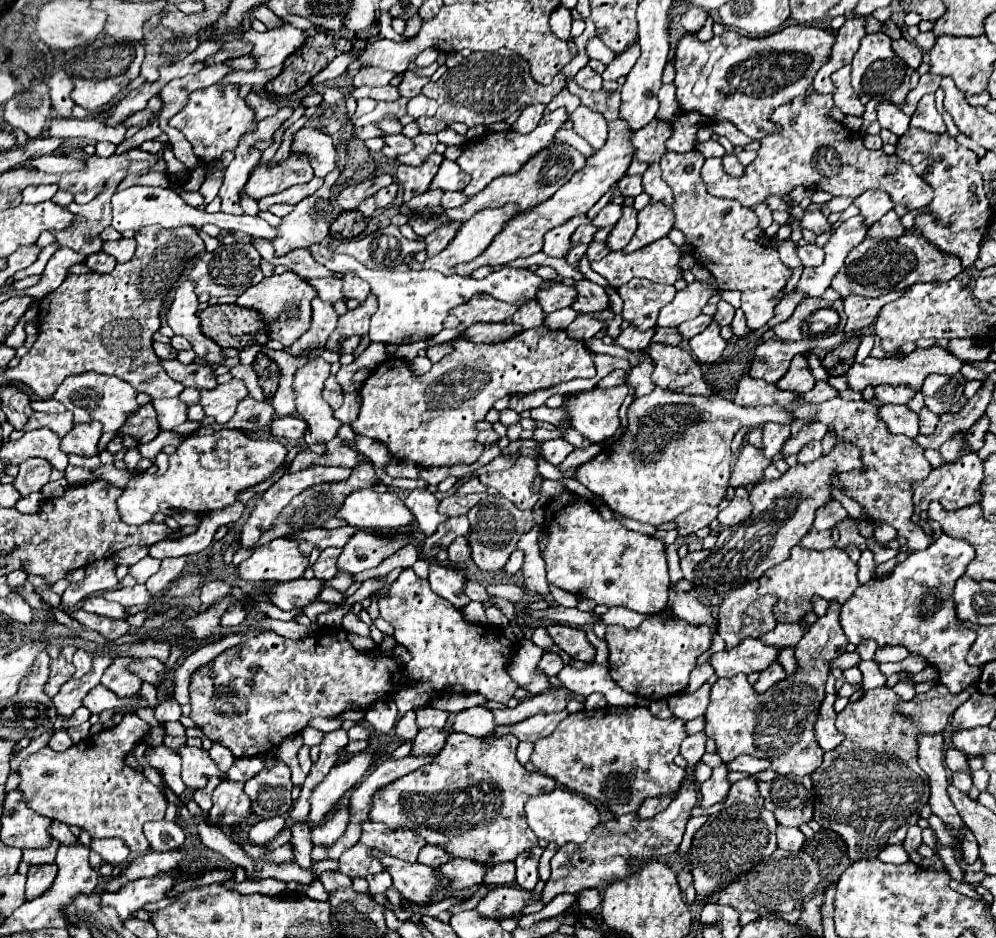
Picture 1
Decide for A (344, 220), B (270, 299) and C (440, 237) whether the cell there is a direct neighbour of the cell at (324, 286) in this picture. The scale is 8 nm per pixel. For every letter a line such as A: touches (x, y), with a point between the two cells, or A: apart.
A: apart
B: touches (310, 286)
C: apart

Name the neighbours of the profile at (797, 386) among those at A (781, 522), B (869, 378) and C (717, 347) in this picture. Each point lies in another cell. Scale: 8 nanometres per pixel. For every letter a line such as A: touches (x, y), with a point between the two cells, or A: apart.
A: apart
B: apart
C: apart

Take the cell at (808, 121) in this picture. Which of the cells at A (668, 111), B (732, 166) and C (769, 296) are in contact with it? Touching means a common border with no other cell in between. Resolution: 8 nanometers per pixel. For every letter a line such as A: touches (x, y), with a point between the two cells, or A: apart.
A: apart
B: touches (729, 174)
C: touches (716, 195)

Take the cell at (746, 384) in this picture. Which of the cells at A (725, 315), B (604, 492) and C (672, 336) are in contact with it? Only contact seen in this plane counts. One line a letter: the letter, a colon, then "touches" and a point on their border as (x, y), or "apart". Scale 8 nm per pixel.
A: apart
B: touches (763, 405)
C: apart

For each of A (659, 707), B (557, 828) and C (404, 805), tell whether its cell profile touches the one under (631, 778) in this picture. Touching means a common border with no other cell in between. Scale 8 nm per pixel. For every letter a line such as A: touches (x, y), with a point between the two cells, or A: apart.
A: touches (656, 715)
B: touches (576, 793)
C: touches (548, 776)

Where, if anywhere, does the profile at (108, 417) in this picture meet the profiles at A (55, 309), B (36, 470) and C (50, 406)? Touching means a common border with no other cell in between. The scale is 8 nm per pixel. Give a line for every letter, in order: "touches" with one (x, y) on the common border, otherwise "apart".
A: touches (97, 373)
B: apart
C: touches (60, 402)

